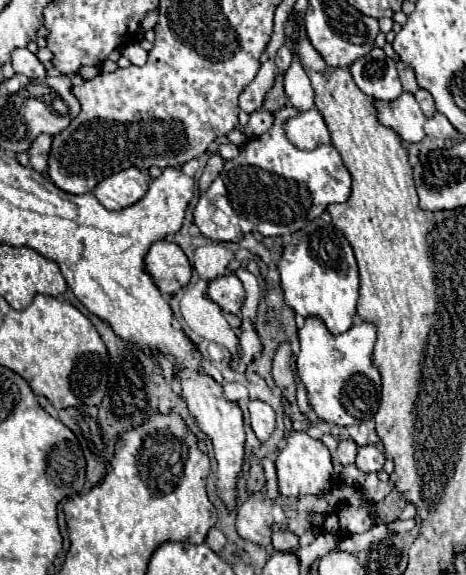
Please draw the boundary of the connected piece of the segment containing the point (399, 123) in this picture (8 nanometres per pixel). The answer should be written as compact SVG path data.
M403 92L399 98L391 102L375 102L375 108L379 112L379 122L393 128L405 142L421 142L425 138L423 124L425 114L421 112L417 100L413 94Z

